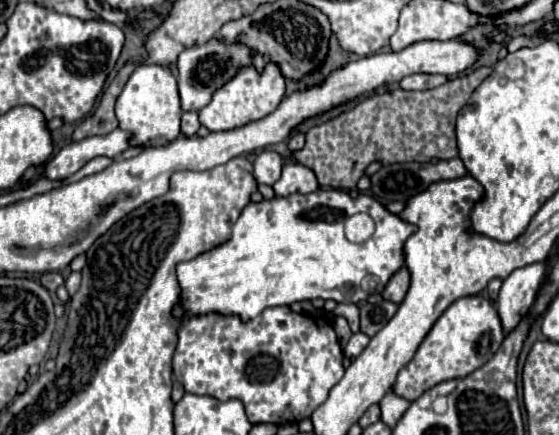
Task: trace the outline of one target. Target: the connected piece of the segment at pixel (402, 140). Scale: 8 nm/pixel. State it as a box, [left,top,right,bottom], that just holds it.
[294,67,492,189]

